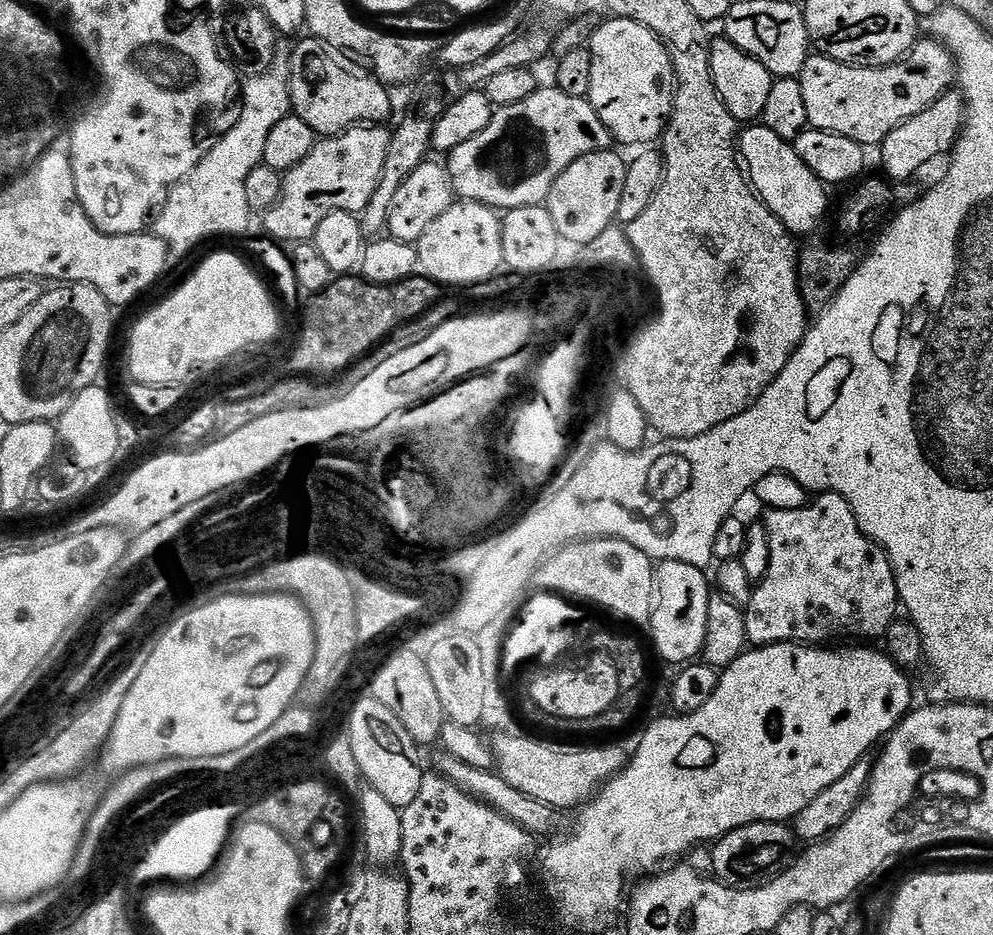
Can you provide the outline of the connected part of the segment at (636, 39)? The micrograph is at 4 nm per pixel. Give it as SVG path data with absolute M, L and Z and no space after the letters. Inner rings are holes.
M608 18L608 21L601 23L590 41L590 51L592 54L592 65L590 66L590 90L586 99L594 106L594 110L598 114L598 118L602 118L602 122L606 126L606 130L612 135L613 141L619 144L644 144L640 146L648 146L651 140L659 141L664 135L664 128L668 124L668 120L672 116L672 97L676 91L676 75L672 69L670 62L670 54L666 50L666 46L655 36L646 26L642 26L633 20L621 20L619 18Z

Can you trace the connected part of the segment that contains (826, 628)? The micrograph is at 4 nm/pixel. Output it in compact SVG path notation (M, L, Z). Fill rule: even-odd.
M833 492L817 495L802 510L771 510L768 517L762 520L766 534L770 538L770 566L766 574L755 585L752 601L749 602L744 614L744 629L748 635L748 644L763 646L765 644L806 644L809 646L828 646L833 642L840 642L843 636L853 636L856 642L876 642L888 633L888 627L898 616L898 597L896 594L896 579L894 570L890 566L888 556L879 544L873 544L868 535L861 530L846 498Z

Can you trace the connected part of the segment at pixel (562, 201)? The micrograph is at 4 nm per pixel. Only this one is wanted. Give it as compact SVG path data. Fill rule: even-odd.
M616 150L591 152L578 158L554 182L546 207L558 234L573 242L590 243L607 228L617 223L618 201L622 199L622 186L626 186L626 160Z

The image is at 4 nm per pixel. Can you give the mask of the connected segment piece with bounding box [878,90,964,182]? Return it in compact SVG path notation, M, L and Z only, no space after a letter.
M956 90L944 92L942 98L922 110L922 114L914 114L914 118L902 122L902 126L890 130L890 134L878 145L880 164L885 172L883 175L892 182L910 179L915 172L922 171L931 160L936 160L939 156L947 157L963 129L964 97Z

